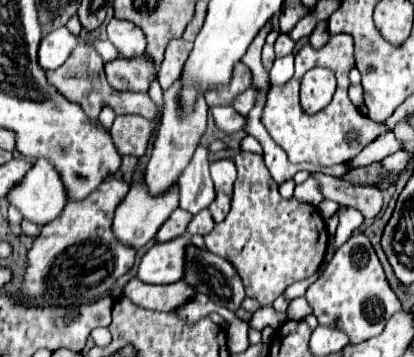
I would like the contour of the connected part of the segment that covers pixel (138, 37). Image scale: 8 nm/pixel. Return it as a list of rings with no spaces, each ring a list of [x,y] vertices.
[[[113,17],[107,25],[107,35],[109,41],[117,47],[117,51],[127,59],[139,57],[145,51],[143,31],[129,21],[121,21]]]

